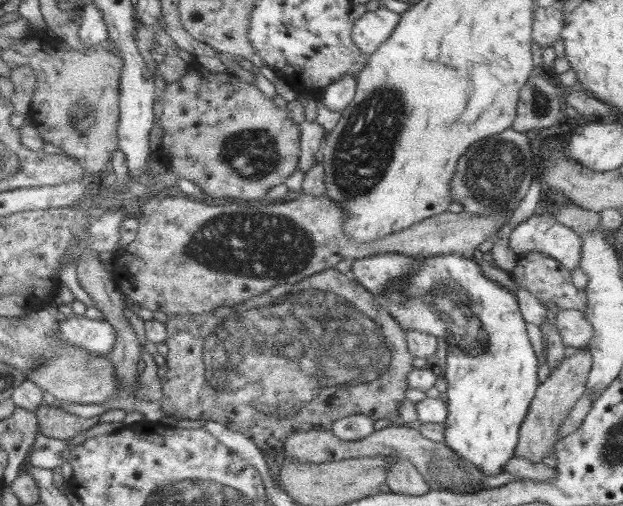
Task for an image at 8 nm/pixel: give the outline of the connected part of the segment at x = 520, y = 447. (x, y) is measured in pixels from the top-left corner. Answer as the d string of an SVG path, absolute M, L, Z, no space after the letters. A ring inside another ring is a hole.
M580 347L567 352L563 360L548 377L536 386L534 397L518 430L514 454L524 460L539 463L557 442L557 429L567 416L568 410L582 397L587 375L591 368L591 355L588 348Z

